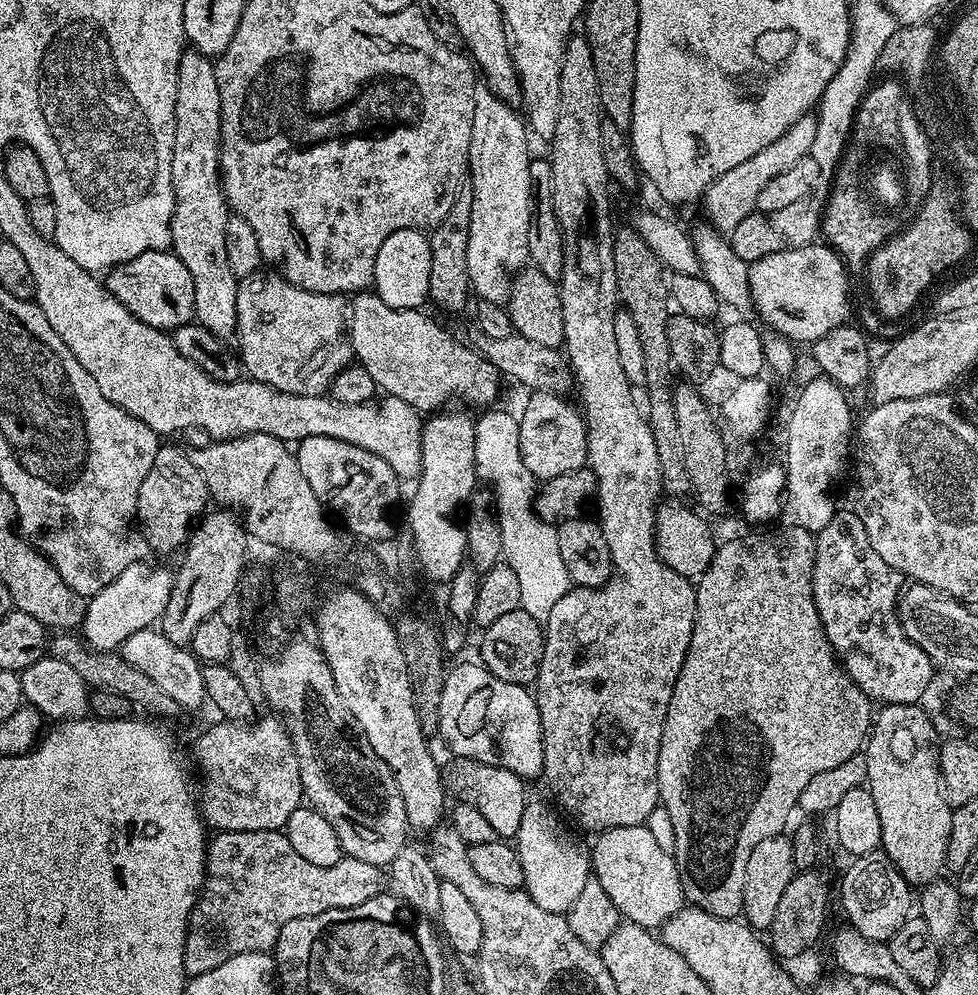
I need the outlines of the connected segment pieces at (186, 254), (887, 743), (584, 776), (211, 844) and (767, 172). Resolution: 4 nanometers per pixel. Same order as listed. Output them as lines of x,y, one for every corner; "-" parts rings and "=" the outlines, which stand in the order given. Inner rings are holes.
185,47
178,62
178,94
174,106
172,185
174,214
170,222
171,251
194,278
194,317
210,334
228,342
236,335
238,278
226,262
228,200
220,184
220,99
216,65
195,48
=
885,704
875,713
866,741
868,778
866,789
874,798
881,822
879,847
889,856
912,886
923,886
941,875
946,858
946,842
950,842
952,808
944,796
942,773
938,763
936,728
928,721
920,704
=
573,34
562,54
558,123
550,138
554,214
564,231
564,269
558,287
564,323
563,347
584,402
584,423
588,425
587,467
596,476
594,505
600,511
598,523
602,538
606,538
606,546
610,546
612,576
597,588
569,587
568,593
558,598
554,610
550,610
544,628
544,657
536,675
534,695
541,714
542,780
552,787
555,803
591,834
622,826
645,825
650,812
660,804
658,746
662,746
662,726
666,722
674,682
690,646
696,609
693,581
670,570
670,566
658,558
656,509
665,495
662,466
651,426
632,397
634,385
626,378
622,362
618,362
618,342
614,342
614,314
618,311
620,296
615,277
612,204
608,201
610,177
606,158
602,158
604,119
590,42
583,34
-
603,724
617,724
628,740
615,748
604,740
602,733
596,732
=
283,831
216,832
213,837
206,844
204,886
188,919
184,947
188,978
206,974
238,954
271,953
286,922
335,908
362,906
386,888
381,865
344,856
334,866
313,866
295,852
=
808,113
791,124
790,129
781,138
775,139
762,150
758,150
752,158
740,162
733,169
719,176
709,186
702,198
702,204
706,206
706,212
711,220
711,225
722,232
730,232
743,218
748,217
756,209
758,194
766,182
784,173
796,161
809,155
814,142
817,128
817,117

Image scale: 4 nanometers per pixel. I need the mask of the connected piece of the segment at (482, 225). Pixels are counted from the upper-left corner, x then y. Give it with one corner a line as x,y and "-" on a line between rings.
477,83
474,126
470,130
468,151
472,186
470,242
466,246
468,283
479,299
501,305
507,301
514,274
529,263
528,235
532,207
528,140
530,132
525,117
513,105
494,95
487,84

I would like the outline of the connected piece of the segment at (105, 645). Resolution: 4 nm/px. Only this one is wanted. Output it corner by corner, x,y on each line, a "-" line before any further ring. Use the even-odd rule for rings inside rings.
148,562
131,564
87,601
88,609
82,625
82,639
89,648
100,652
114,652
138,630
153,627
170,602
170,590
174,572
168,568
151,568

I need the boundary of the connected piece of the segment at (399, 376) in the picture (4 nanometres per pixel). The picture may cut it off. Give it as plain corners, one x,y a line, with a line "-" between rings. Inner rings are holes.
372,290
353,295
350,315
347,317
348,340
352,343
353,357
370,373
370,378
374,378
381,393
402,398
402,402
414,406
421,414
435,413
452,399
461,400
464,404
477,404
480,410
495,405
492,403
502,383
502,377
495,366
482,353
477,352
471,343
463,344
455,340
438,321
431,320
426,313
418,308
386,306
386,302
382,302
382,298
378,298

